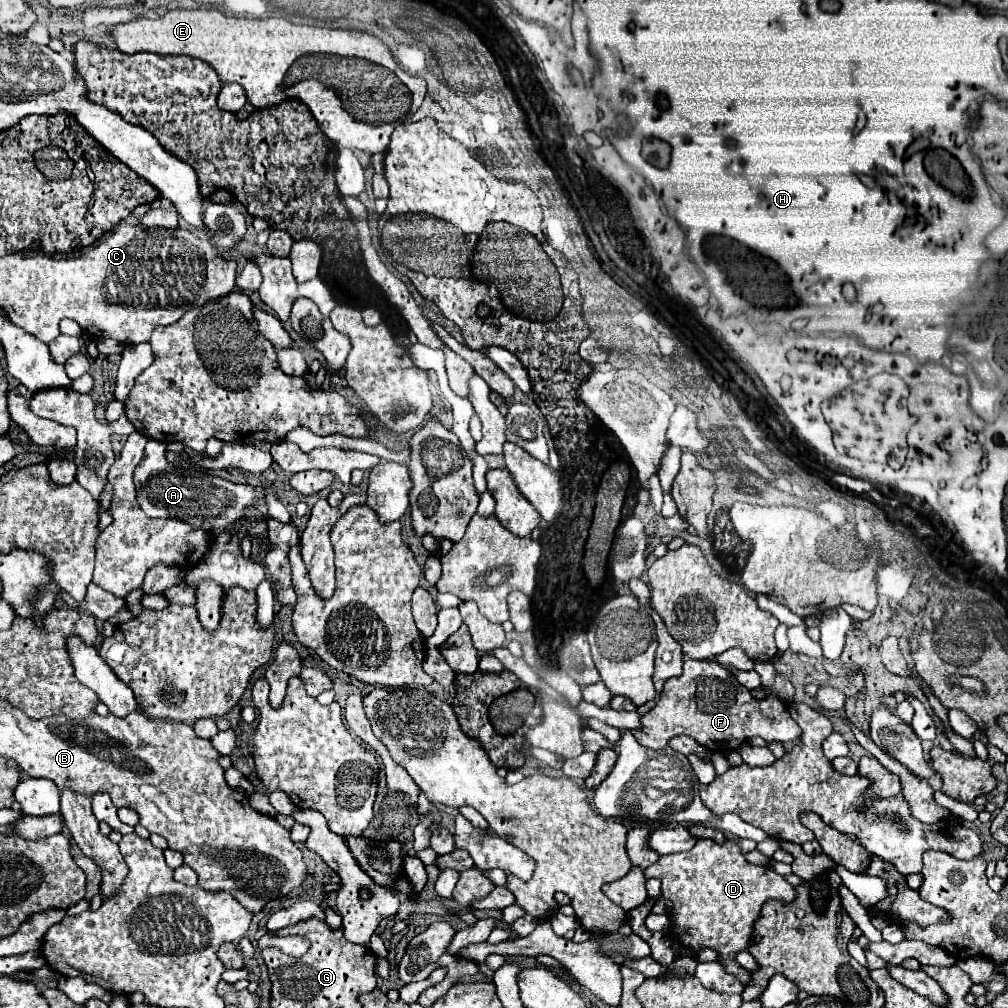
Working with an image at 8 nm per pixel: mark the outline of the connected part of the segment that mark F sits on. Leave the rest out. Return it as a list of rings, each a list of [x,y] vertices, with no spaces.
[[[692,659],[684,661],[682,675],[670,677],[664,683],[664,689],[660,691],[654,709],[648,711],[646,715],[642,715],[640,723],[642,723],[642,727],[632,729],[632,735],[648,749],[666,749],[668,741],[676,735],[688,735],[710,751],[738,749],[744,741],[748,741],[750,737],[756,737],[756,735],[762,737],[766,743],[770,743],[770,741],[780,741],[780,743],[798,741],[800,735],[802,735],[802,729],[790,717],[788,707],[782,701],[778,701],[774,697],[754,699],[750,695],[750,691],[736,681],[736,675],[730,669],[726,669],[726,667],[722,667],[714,661],[692,661]]]

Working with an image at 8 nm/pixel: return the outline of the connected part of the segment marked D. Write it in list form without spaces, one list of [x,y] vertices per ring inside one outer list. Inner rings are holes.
[[[698,839],[696,845],[690,851],[684,853],[672,853],[672,855],[662,855],[658,857],[656,863],[644,869],[646,879],[660,879],[662,889],[664,889],[664,899],[672,901],[670,909],[670,919],[672,919],[672,937],[688,951],[694,955],[702,949],[712,949],[718,953],[718,963],[734,975],[744,987],[750,985],[752,973],[744,969],[736,961],[736,953],[746,951],[752,943],[752,933],[754,933],[754,923],[760,915],[762,905],[768,899],[776,899],[782,903],[792,903],[796,899],[796,889],[780,875],[776,875],[772,869],[764,865],[752,865],[744,859],[740,853],[736,841],[726,841],[724,845],[716,845],[710,839]]]

